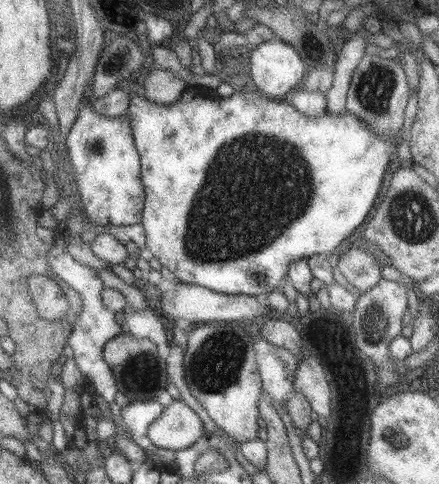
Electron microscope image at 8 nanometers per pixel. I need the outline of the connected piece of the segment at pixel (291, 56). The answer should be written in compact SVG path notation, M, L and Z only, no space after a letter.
M276 38L252 48L249 66L254 90L275 100L285 100L285 94L301 82L306 72L299 53Z

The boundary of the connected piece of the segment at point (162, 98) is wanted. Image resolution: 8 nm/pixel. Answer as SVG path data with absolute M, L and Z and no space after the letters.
M153 68L153 72L149 72L143 81L142 87L145 99L168 105L175 102L188 85L185 84L185 81L180 80L180 76Z

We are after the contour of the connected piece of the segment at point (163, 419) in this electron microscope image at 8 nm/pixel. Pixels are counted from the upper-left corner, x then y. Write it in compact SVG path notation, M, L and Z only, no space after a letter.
M180 398L173 399L147 428L149 440L167 450L183 450L205 434L199 416Z

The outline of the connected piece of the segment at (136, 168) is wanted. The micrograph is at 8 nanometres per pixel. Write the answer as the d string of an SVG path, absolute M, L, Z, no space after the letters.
M85 97L79 118L67 136L67 147L89 222L101 226L141 223L146 189L142 184L141 160L131 135L129 119L99 115Z

